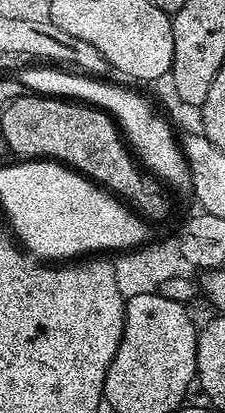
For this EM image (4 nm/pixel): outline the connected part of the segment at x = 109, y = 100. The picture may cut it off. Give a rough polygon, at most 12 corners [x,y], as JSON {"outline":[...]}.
{"outline":[[29,65],[26,92],[84,101],[113,116],[134,156],[192,192],[172,125],[139,92]]}

